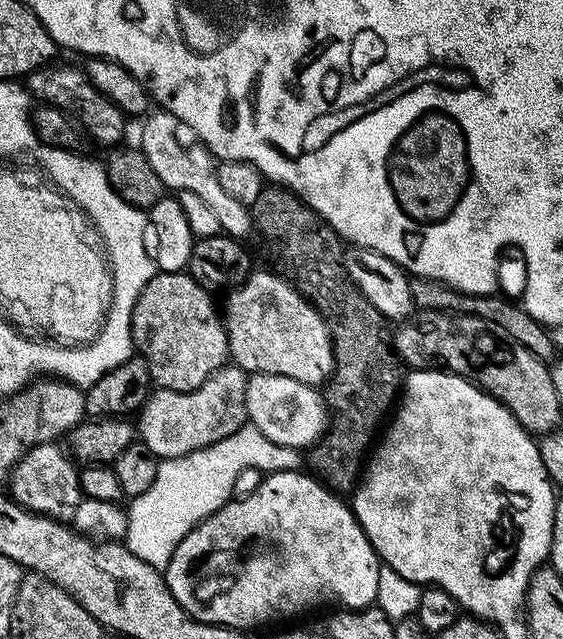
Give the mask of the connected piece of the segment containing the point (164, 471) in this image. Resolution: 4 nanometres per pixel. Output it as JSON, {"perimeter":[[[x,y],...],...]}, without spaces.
{"perimeter":[[[251,425],[236,429],[236,433],[184,457],[161,460],[152,486],[129,500],[125,545],[136,557],[140,557],[140,561],[148,561],[148,565],[164,569],[172,561],[176,545],[184,541],[187,533],[230,502],[236,477],[240,477],[244,469],[256,469],[263,473],[296,471],[303,463],[301,450],[278,445]]]}

